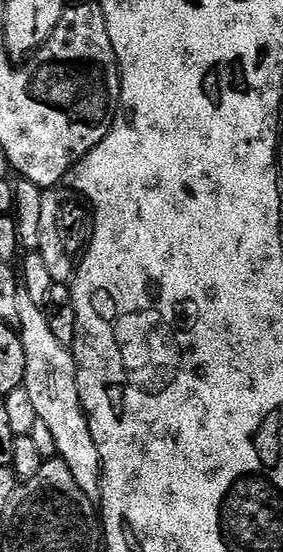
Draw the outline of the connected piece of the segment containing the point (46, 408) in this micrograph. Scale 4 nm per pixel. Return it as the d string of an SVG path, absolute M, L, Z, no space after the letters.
M19 291L20 310L16 327L22 334L24 358L26 359L26 382L28 399L36 410L38 420L48 426L56 442L57 459L63 460L76 478L76 486L88 494L95 502L102 498L102 463L96 438L92 438L90 423L80 398L78 389L78 367L74 353L65 344L61 344L48 326L48 318L43 305L34 304L28 294Z

